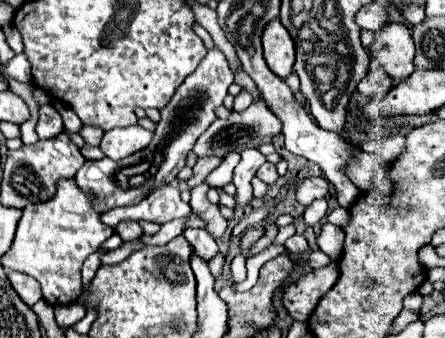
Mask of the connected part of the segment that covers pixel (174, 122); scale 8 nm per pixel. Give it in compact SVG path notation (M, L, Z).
M212 48L204 60L198 64L192 76L184 80L184 84L176 90L168 106L160 112L162 120L154 130L152 142L142 150L124 160L88 160L76 174L78 188L92 200L96 212L108 212L116 206L132 206L142 202L152 190L158 190L170 184L178 172L186 164L188 152L194 148L200 134L216 120L214 108L222 104L224 96L228 94L228 86L234 82L226 56Z

